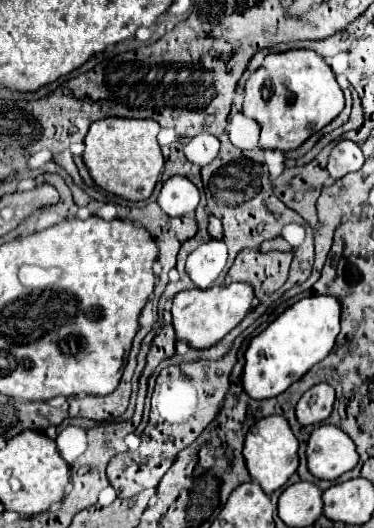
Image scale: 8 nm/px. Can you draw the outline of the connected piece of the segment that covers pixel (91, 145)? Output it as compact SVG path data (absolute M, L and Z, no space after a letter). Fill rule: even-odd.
M134 118L96 120L86 134L84 140L86 150L82 154L92 180L100 188L124 200L132 200L132 202L146 200L152 194L164 166L162 150L156 142L158 132L160 126L154 120L134 120Z

